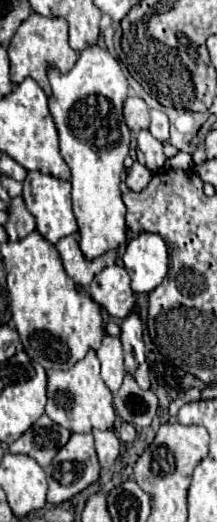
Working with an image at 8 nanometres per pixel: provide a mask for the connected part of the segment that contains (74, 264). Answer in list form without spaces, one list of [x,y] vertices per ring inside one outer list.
[[[68,235],[64,239],[60,239],[56,243],[56,249],[60,253],[60,259],[62,259],[62,265],[68,273],[68,277],[72,277],[76,283],[88,287],[90,281],[94,279],[96,273],[100,273],[104,267],[112,265],[118,257],[118,251],[110,251],[106,255],[102,255],[100,259],[96,259],[94,263],[86,261],[80,247],[78,247],[78,237],[76,235]]]

